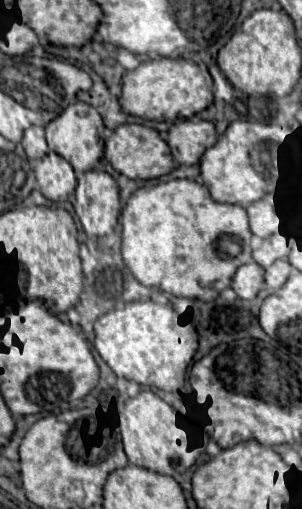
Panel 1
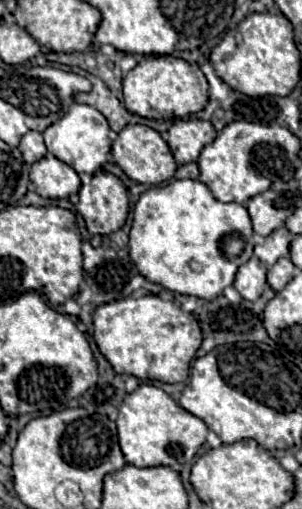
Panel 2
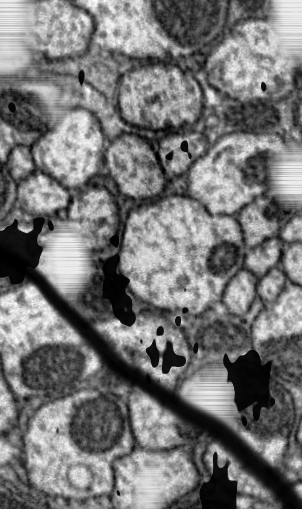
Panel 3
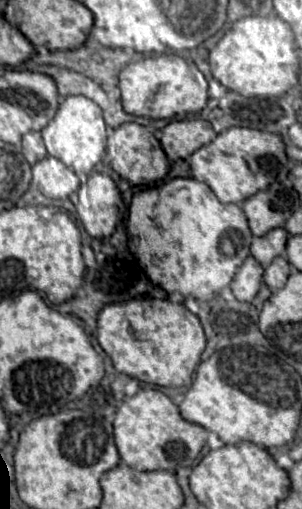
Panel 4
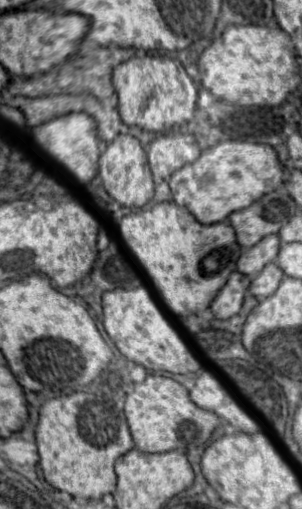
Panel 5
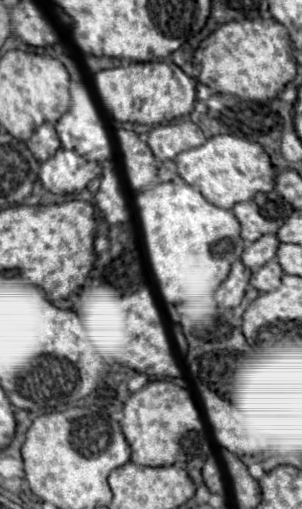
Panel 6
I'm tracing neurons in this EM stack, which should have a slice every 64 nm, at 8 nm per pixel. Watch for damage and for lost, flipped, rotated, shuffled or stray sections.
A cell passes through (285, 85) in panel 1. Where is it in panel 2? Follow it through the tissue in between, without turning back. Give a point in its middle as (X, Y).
(259, 58)

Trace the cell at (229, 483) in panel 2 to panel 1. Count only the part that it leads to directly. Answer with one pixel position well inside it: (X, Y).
(242, 481)

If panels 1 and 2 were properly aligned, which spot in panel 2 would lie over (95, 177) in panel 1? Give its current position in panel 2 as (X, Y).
(102, 180)

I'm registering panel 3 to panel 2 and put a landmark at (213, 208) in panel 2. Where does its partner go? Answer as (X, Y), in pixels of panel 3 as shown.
(203, 222)

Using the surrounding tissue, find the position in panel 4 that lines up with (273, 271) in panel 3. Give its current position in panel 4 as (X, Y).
(280, 261)

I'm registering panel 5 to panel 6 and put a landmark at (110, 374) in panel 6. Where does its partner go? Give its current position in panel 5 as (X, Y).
(112, 362)

